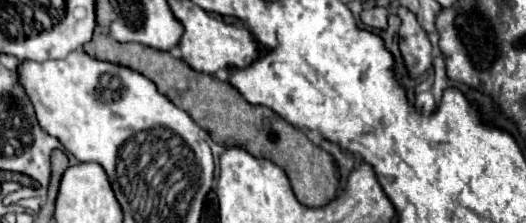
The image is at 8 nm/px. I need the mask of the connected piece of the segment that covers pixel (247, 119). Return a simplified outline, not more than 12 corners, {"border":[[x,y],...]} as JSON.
{"border":[[82,49],[154,81],[216,143],[282,167],[302,205],[336,197],[332,157],[168,51]]}

